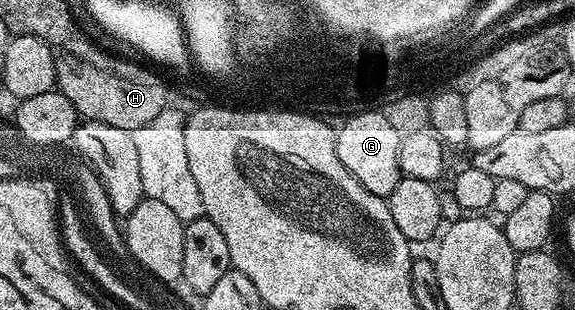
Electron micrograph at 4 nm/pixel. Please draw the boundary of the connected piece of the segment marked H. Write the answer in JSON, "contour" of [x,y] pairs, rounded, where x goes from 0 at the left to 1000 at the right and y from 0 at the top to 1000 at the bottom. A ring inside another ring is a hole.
{"contour":[[[184,158],[184,184],[174,184],[160,203],[160,190],[146,190],[146,229],[117,229],[115,242],[132,242],[136,255],[153,261],[108,261],[101,284],[118,316],[122,339],[129,339],[134,374],[141,387],[176,397],[177,403],[198,403],[198,416],[219,416],[233,426],[243,406],[268,387],[268,377],[282,365],[292,345],[289,332],[289,274],[277,239],[245,210],[238,229],[230,223],[231,194],[210,184],[198,171],[195,197],[195,248],[188,242],[188,187],[197,168]],[[163,216],[163,223],[160,223]]]}

